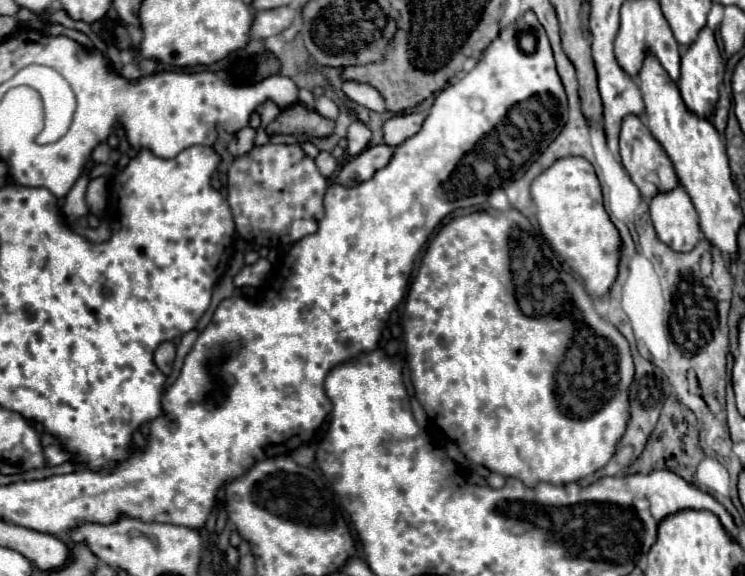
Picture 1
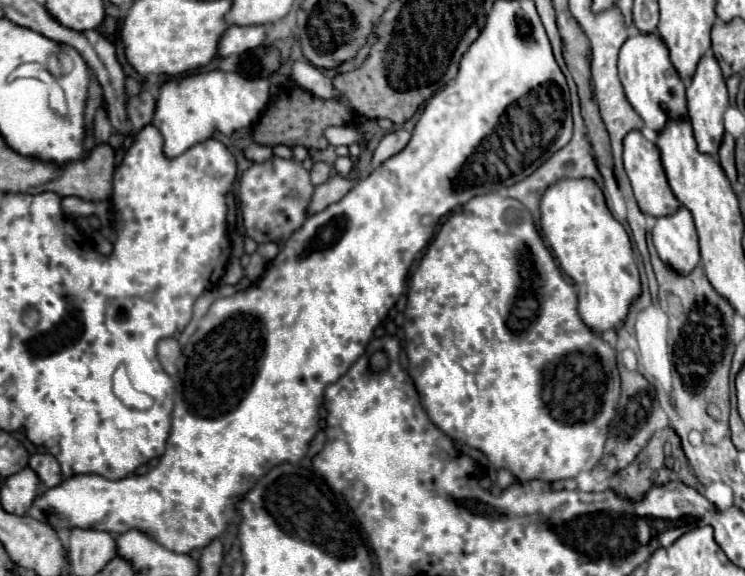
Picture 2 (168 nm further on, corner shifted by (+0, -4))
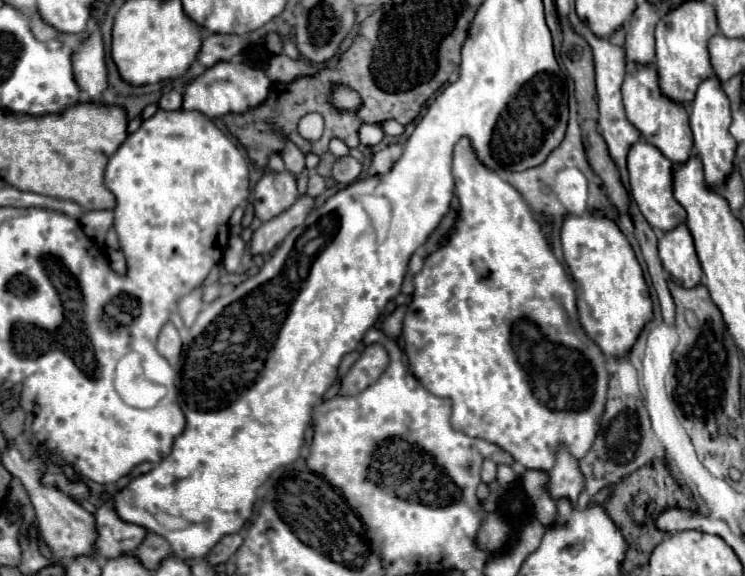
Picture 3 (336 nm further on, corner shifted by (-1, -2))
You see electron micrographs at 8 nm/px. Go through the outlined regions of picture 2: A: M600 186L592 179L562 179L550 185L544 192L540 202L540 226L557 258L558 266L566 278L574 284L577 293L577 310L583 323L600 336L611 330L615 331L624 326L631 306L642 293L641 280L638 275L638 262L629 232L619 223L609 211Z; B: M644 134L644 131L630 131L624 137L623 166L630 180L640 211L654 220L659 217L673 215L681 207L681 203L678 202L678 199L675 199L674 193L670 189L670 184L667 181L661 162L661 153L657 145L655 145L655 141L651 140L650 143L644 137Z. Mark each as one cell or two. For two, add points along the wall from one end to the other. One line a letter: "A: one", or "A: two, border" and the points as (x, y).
A: one
B: one

